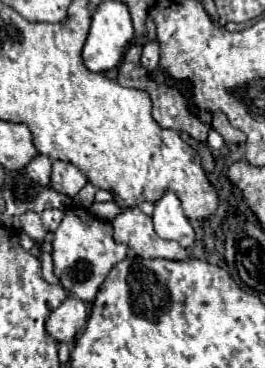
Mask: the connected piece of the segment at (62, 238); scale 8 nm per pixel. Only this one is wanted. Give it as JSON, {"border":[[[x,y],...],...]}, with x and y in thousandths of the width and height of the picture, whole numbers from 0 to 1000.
{"border":[[[272,563],[249,573],[226,617],[204,628],[196,704],[204,747],[226,758],[234,780],[309,818],[355,818],[385,764],[415,731],[483,693],[475,666],[445,666],[423,649],[423,611],[408,601],[362,595],[332,568]]]}

